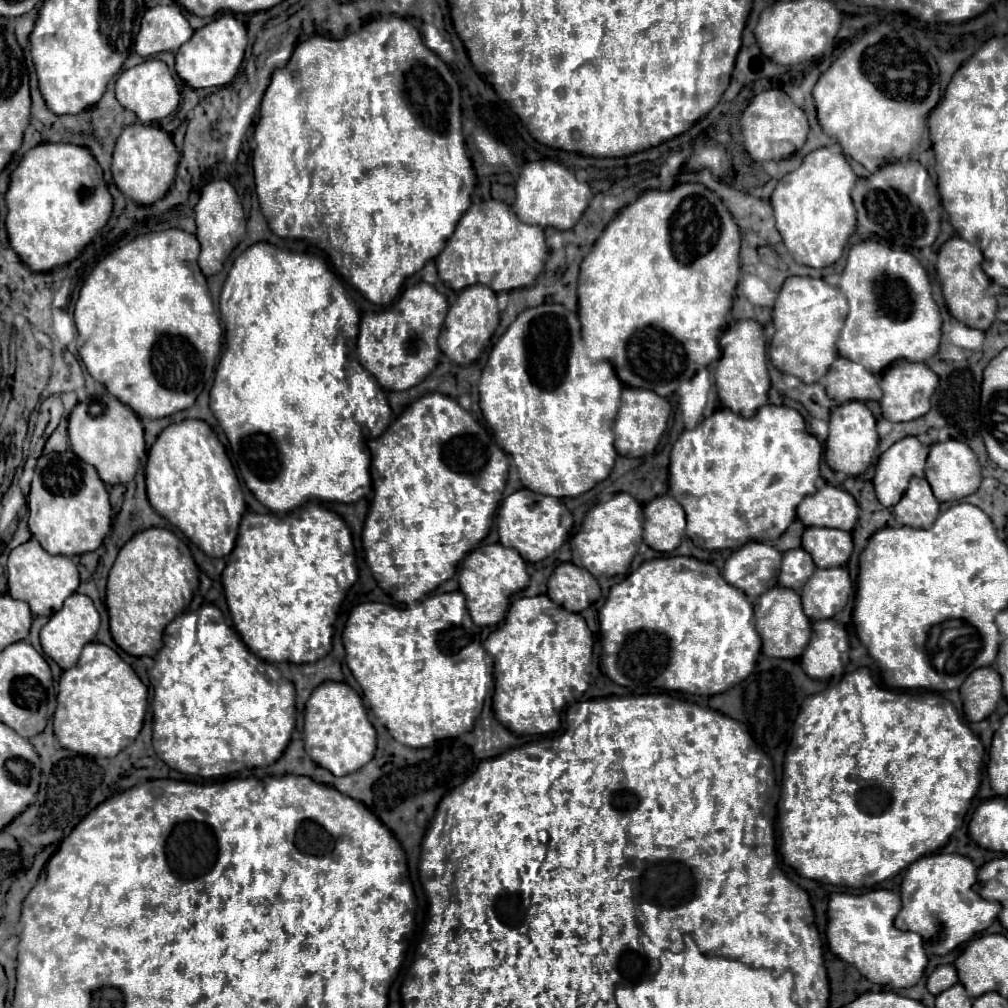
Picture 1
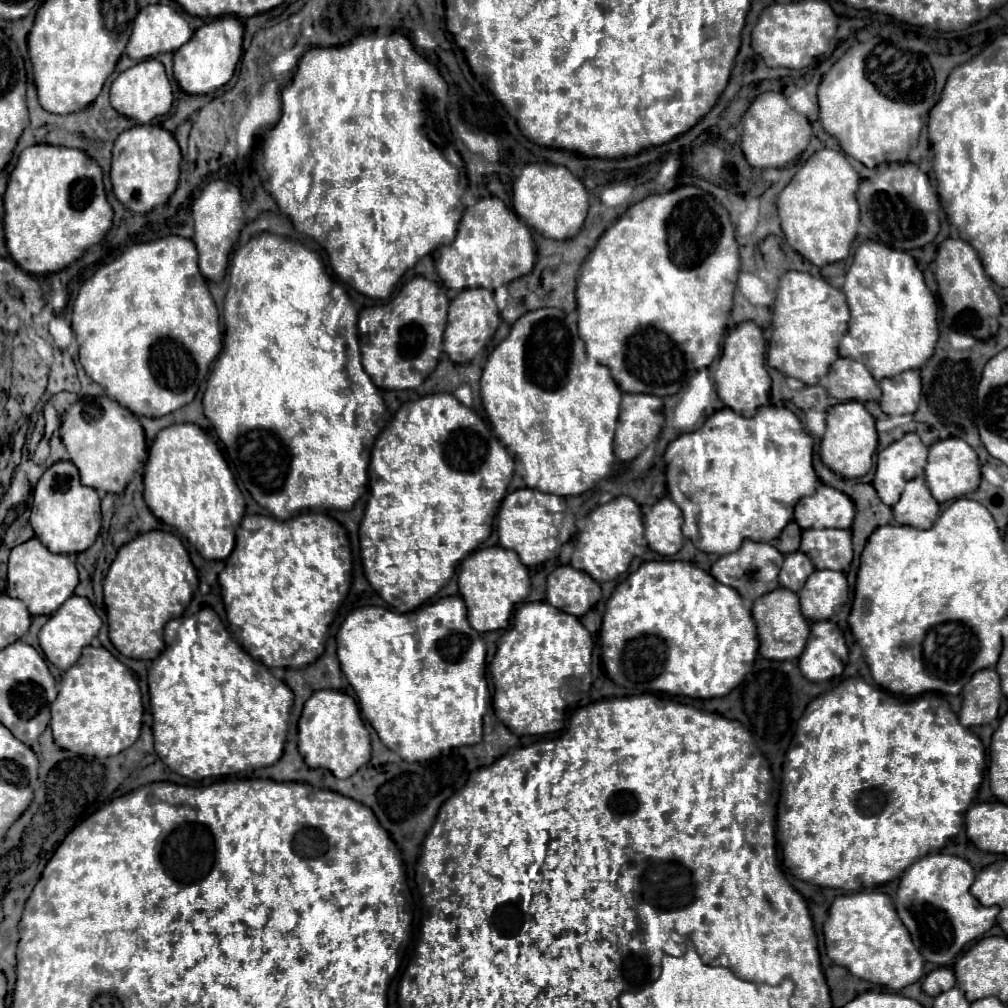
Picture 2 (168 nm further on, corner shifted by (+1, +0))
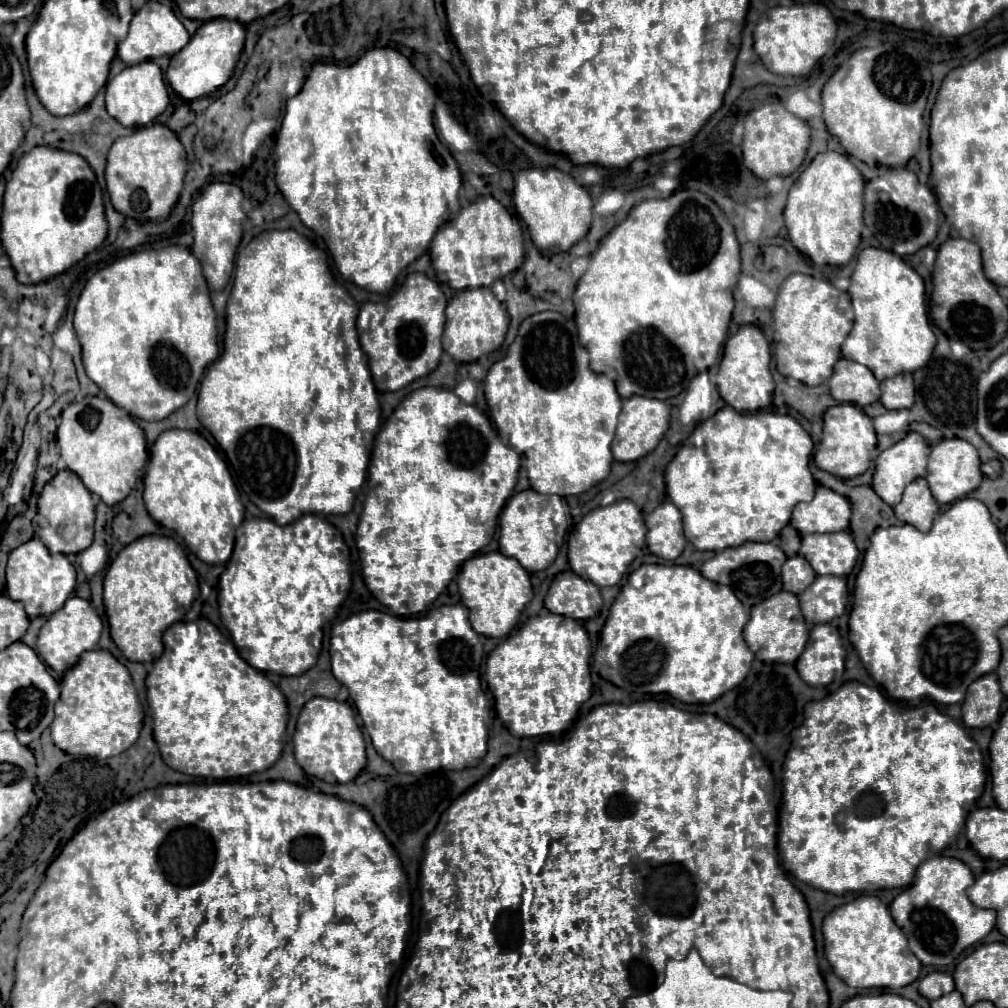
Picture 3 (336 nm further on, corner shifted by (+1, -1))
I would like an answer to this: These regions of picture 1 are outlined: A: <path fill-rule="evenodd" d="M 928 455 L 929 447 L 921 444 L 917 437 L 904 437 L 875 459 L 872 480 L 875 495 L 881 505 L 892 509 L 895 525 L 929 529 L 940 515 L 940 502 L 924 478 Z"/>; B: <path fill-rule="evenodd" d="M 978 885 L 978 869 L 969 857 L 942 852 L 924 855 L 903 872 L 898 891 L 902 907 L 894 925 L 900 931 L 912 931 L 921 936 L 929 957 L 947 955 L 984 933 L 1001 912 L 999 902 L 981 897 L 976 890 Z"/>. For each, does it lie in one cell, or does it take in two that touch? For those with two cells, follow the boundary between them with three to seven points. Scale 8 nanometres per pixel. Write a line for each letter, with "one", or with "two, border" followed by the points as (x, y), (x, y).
A: two, border (923, 478), (915, 477), (891, 508)
B: one

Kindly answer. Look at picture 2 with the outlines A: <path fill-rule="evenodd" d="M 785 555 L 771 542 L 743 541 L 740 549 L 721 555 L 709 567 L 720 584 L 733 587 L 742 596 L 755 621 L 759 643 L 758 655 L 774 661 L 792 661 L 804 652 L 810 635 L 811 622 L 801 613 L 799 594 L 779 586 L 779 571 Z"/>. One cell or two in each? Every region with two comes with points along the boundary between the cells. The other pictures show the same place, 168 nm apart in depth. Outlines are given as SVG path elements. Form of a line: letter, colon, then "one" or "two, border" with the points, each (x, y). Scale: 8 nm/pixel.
A: two, border (778, 586), (758, 597), (751, 604), (751, 607)

